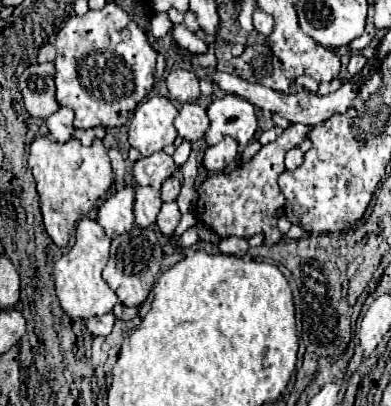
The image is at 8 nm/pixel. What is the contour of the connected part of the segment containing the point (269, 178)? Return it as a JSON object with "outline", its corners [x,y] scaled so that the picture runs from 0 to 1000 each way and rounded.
{"outline":[[[744,305],[734,320],[719,320],[708,345],[673,360],[637,399],[606,409],[591,424],[555,424],[535,429],[514,458],[504,463],[504,502],[494,532],[509,552],[545,567],[560,586],[642,586],[652,576],[678,581],[678,606],[708,601],[724,576],[708,562],[708,517],[729,512],[729,483],[714,468],[708,438],[729,419],[729,379],[734,369],[765,360],[785,330],[801,320],[790,305]]]}

